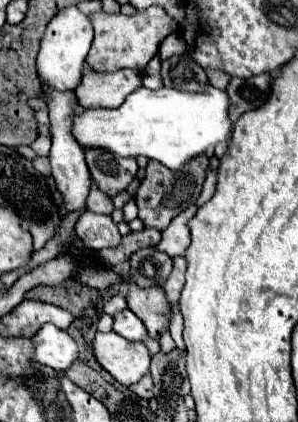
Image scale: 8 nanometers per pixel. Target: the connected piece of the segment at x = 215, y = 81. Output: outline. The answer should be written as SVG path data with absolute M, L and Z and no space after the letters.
M206 70L206 74L208 74L208 78L210 78L210 84L212 84L212 86L218 86L220 90L224 90L224 88L228 86L228 82L230 82L230 76L226 76L224 72Z

